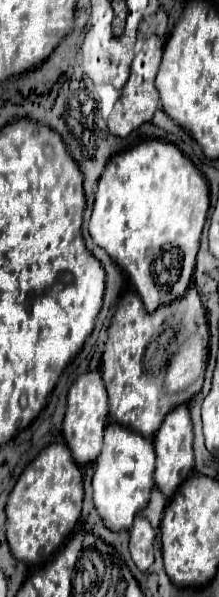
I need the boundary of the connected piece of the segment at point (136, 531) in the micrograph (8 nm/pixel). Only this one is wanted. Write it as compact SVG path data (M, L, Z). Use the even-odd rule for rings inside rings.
M137 515L135 517L135 525L131 527L131 557L133 563L137 565L139 571L147 571L153 563L153 539L155 539L155 529L151 527L151 523L143 517Z

